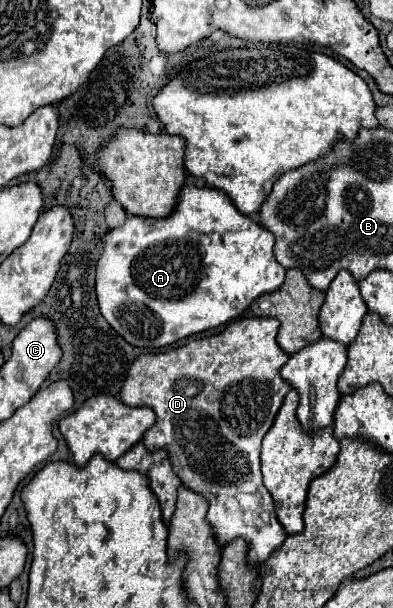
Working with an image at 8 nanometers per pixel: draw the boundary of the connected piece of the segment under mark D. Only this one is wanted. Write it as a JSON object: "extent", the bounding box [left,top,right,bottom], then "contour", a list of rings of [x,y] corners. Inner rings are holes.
{"extent":[120,318,290,564],"contour":[[[238,318],[220,334],[192,338],[184,346],[166,352],[142,354],[130,364],[120,390],[120,400],[124,404],[148,406],[154,410],[156,424],[144,432],[144,446],[148,450],[168,450],[178,478],[208,500],[208,522],[212,524],[218,542],[228,544],[236,536],[242,536],[250,546],[248,560],[252,564],[264,562],[272,550],[280,548],[286,540],[286,532],[274,514],[274,500],[262,486],[260,474],[262,438],[272,428],[282,400],[290,390],[290,384],[280,376],[280,368],[290,356],[276,342],[278,328],[280,322],[276,322],[276,318]]]}

